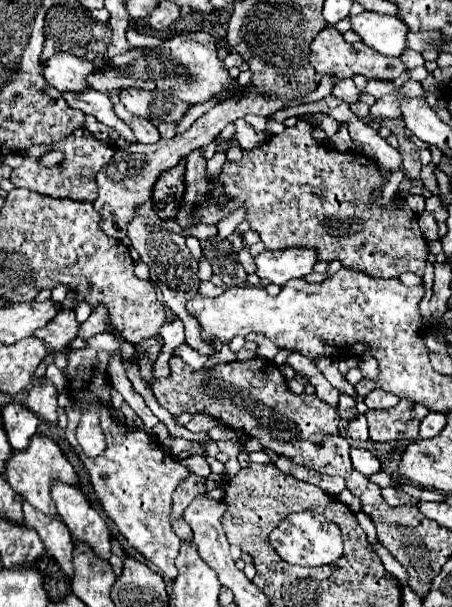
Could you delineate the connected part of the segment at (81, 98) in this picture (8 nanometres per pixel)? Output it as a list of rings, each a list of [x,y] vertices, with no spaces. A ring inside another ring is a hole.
[[[85,89],[81,93],[63,93],[63,99],[67,101],[69,107],[73,109],[81,109],[87,115],[97,117],[101,123],[105,123],[107,127],[115,129],[119,133],[119,137],[127,139],[127,141],[135,141],[131,129],[127,129],[127,125],[115,115],[113,111],[113,103],[109,101],[109,97],[101,95],[99,91],[93,89]]]

